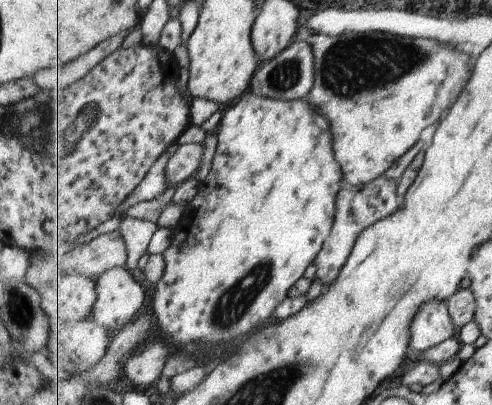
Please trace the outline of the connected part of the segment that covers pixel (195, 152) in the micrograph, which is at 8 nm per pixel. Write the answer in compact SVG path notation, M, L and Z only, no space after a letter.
M185 144L171 156L167 164L167 184L169 187L178 187L189 178L193 178L203 160L204 144Z

